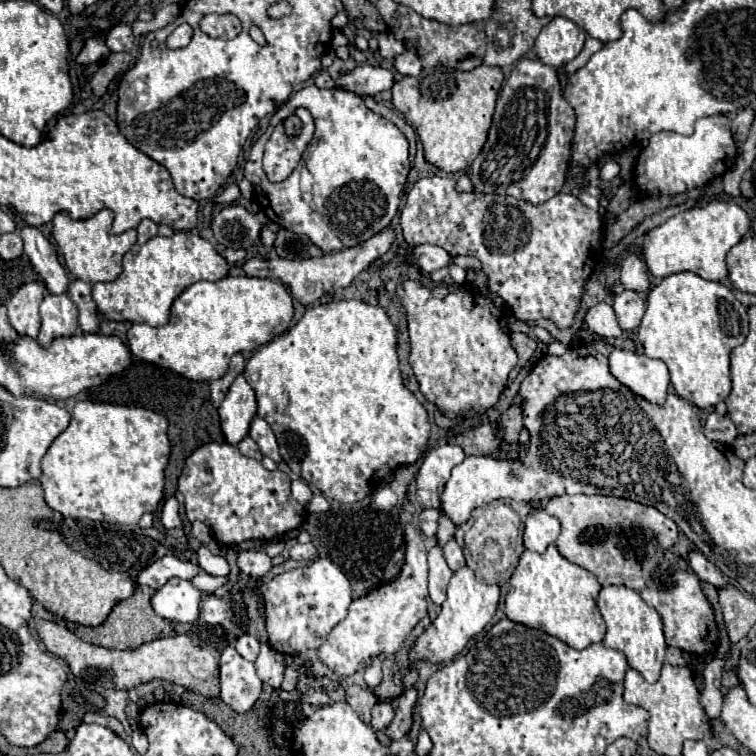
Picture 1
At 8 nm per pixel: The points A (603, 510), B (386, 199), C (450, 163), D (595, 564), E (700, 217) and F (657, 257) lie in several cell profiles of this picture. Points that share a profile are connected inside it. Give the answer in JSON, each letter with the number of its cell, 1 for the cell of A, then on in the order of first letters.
{"A":1,"B":2,"C":3,"D":1,"E":4,"F":4}

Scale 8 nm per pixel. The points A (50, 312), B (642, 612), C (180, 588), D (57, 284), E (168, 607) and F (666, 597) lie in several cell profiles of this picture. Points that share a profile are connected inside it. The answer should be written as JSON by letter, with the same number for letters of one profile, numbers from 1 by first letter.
{"A":1,"B":2,"C":3,"D":4,"E":3,"F":5}

